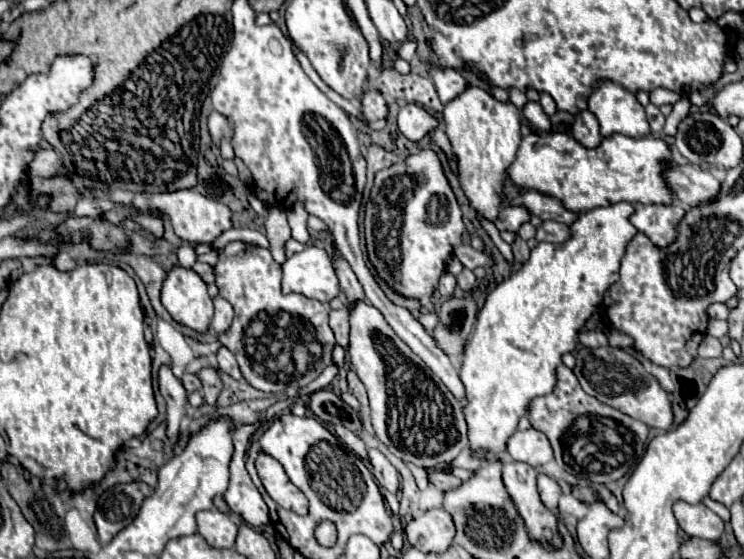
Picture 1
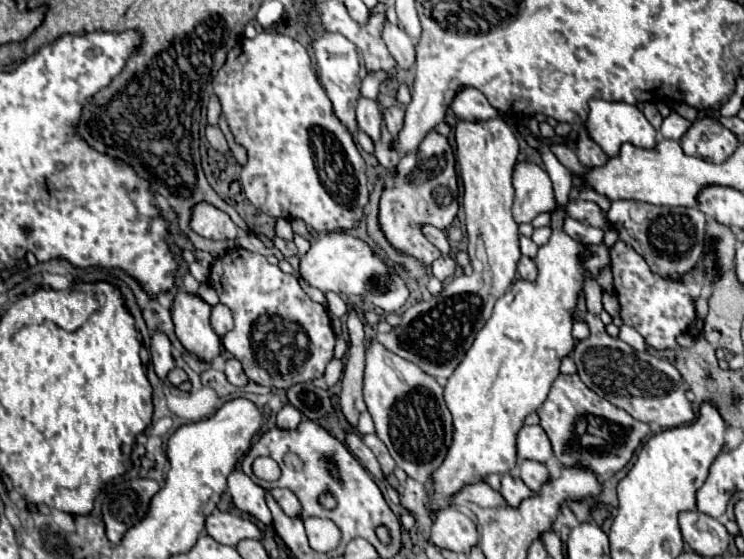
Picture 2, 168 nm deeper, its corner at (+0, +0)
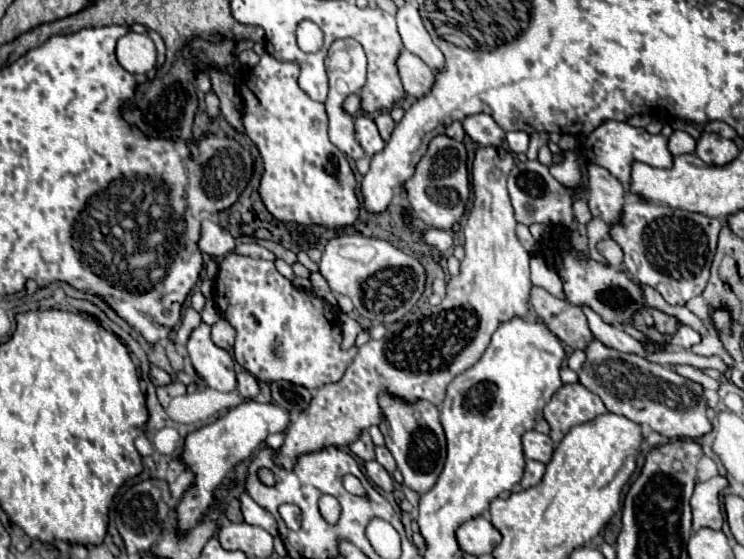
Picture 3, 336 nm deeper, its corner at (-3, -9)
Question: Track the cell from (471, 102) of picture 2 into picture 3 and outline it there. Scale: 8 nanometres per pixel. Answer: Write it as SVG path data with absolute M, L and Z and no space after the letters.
M474 114L462 120L462 126L466 134L476 142L476 144L504 144L506 132L494 122L492 116L488 114Z

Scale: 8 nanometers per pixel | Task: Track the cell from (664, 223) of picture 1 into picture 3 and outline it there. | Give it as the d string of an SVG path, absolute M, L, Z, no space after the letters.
M626 196L620 220L610 224L610 238L622 248L624 266L636 280L658 290L668 304L686 306L686 302L700 296L708 284L710 264L722 226L726 226L726 222L720 218L708 218L704 214L674 210Z

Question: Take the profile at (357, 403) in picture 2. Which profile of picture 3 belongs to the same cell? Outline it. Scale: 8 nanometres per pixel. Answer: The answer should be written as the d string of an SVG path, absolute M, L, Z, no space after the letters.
M362 430L360 436L358 436L358 440L350 444L350 450L352 450L356 456L360 456L362 460L372 460L372 458L374 458L374 456L372 456L374 444L372 444L370 434L368 434L366 430Z

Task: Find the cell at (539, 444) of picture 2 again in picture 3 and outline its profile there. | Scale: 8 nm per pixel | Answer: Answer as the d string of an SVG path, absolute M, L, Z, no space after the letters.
M530 430L522 436L522 446L524 446L524 456L528 460L538 460L542 464L548 464L548 460L554 454L554 442L550 440L550 436L540 434L536 430Z

